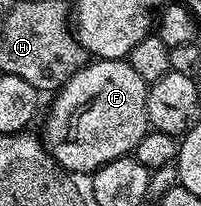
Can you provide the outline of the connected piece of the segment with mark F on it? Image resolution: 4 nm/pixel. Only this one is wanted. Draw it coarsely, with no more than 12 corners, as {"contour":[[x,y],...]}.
{"contour":[[99,59],[56,92],[44,142],[66,172],[136,152],[147,84]]}

